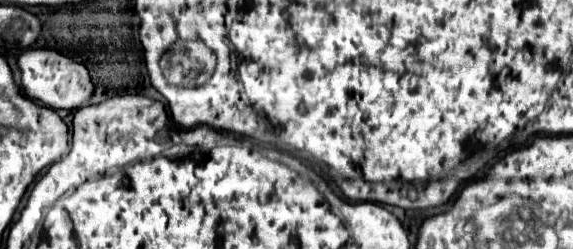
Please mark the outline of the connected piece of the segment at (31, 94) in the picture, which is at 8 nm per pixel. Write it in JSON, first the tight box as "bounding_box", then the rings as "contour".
{"bounding_box":[17,48,93,110],"contour":[[[27,48],[17,56],[17,66],[21,70],[21,90],[25,92],[25,96],[53,110],[81,108],[93,94],[93,82],[87,68],[61,52],[47,48]]]}

